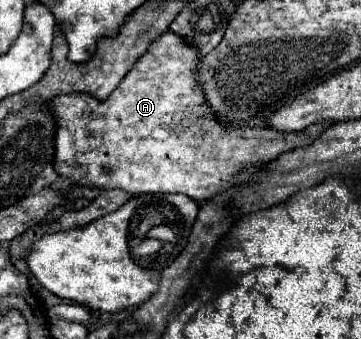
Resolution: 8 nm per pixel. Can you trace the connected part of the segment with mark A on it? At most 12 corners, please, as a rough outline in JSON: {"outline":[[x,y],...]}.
{"outline":[[165,32],[105,102],[51,100],[77,186],[209,200],[309,146],[223,126]]}

